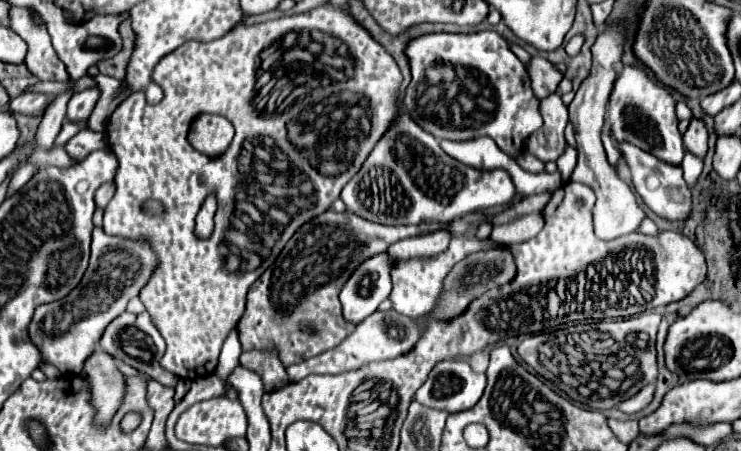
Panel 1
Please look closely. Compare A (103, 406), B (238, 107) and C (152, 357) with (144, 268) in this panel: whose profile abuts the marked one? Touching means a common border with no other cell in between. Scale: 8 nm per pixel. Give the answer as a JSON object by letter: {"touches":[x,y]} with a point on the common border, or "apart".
{"A":{"touches":[86,360]},"B":{"touches":[138,240]},"C":{"touches":[106,327]}}

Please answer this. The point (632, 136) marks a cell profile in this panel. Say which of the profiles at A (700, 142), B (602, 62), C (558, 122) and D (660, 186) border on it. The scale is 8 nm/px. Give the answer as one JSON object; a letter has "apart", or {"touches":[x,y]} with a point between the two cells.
{"A":{"touches":[683,143]},"B":{"touches":[608,102]},"C":"apart","D":{"touches":[649,152]}}

